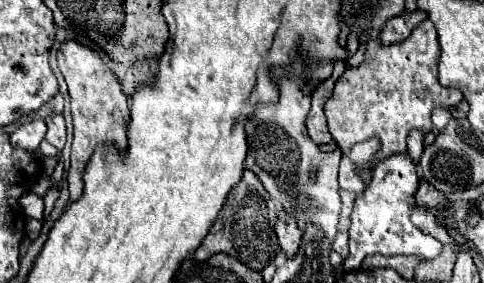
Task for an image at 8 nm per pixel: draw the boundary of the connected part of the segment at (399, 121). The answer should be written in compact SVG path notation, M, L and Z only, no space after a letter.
M423 20L401 44L383 46L377 40L369 40L363 64L345 70L325 104L327 126L341 152L349 152L353 144L377 136L381 150L373 160L375 164L387 152L407 150L407 134L411 128L431 128L433 106L457 106L463 96L457 88L443 88L439 84L437 56L437 30L429 20Z

